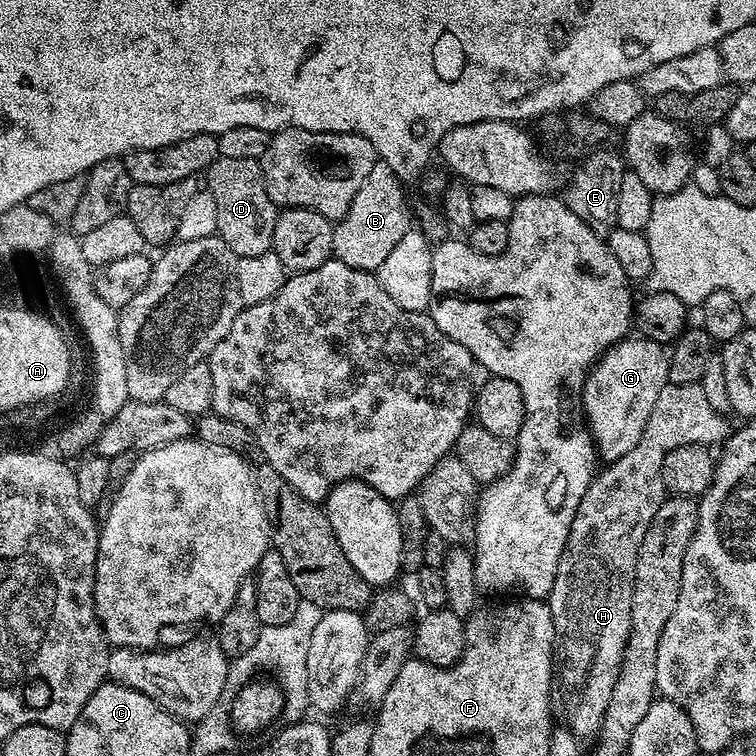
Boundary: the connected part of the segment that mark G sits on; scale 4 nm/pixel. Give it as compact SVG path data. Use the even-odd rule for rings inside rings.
M625 338L592 365L584 378L582 415L592 434L599 459L611 462L622 458L642 438L650 410L658 402L658 394L669 384L670 352L665 345L643 338Z

